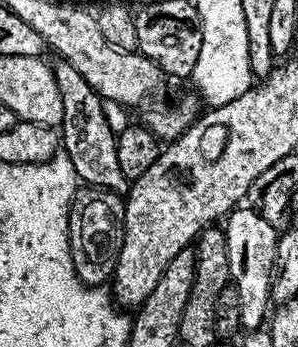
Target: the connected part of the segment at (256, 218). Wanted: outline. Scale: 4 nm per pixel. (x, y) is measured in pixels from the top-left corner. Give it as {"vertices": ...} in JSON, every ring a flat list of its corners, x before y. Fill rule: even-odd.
{"vertices":[[237,208,228,215,223,229,229,253,229,281,239,292,239,320,246,331,262,329,261,322,270,313,269,289,273,287,273,275,277,265,278,227,267,224,263,216,253,208]]}

